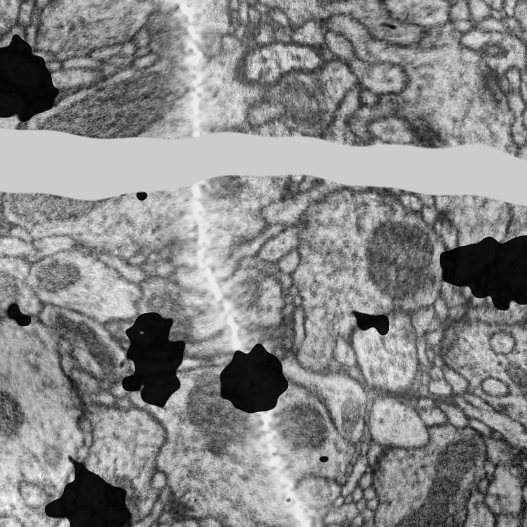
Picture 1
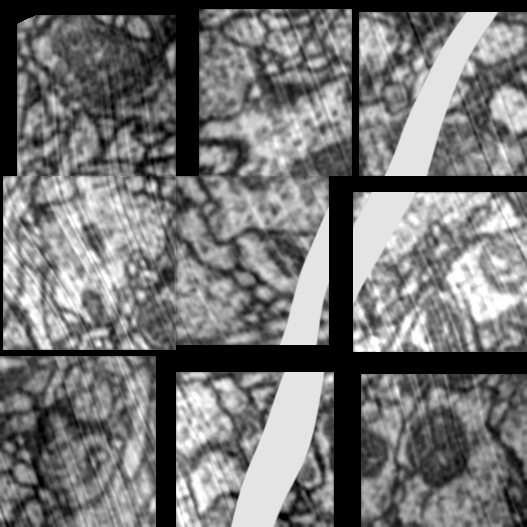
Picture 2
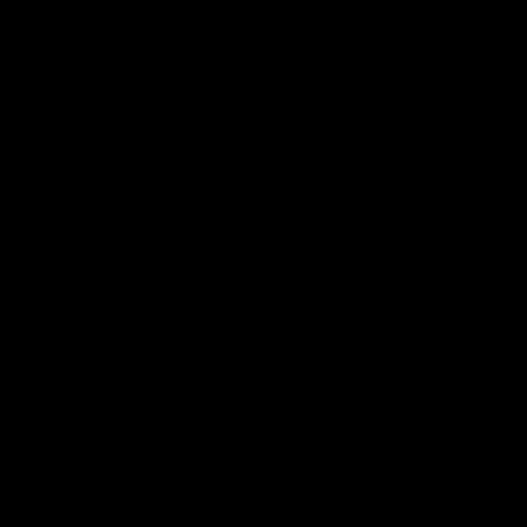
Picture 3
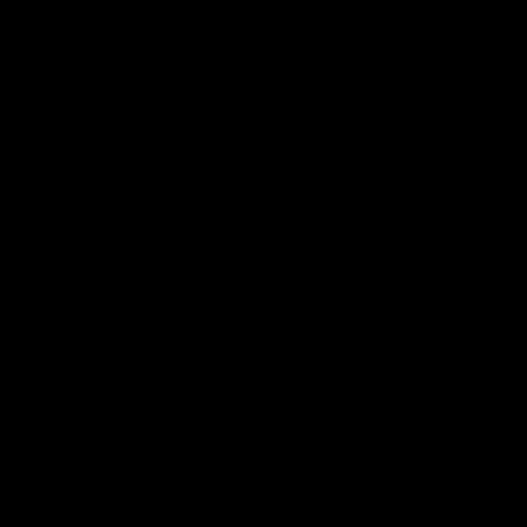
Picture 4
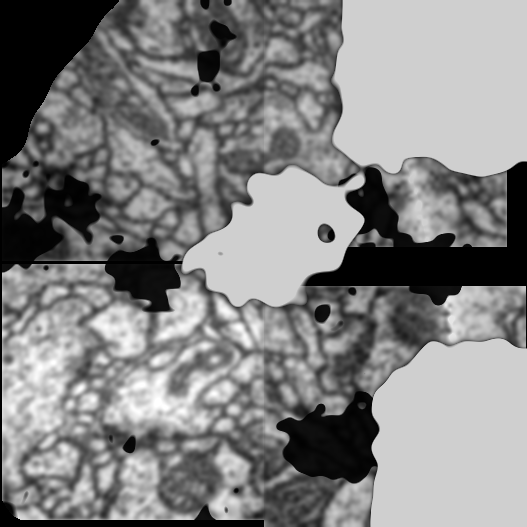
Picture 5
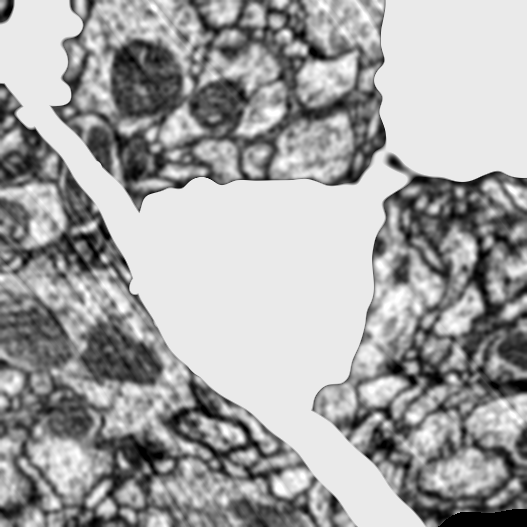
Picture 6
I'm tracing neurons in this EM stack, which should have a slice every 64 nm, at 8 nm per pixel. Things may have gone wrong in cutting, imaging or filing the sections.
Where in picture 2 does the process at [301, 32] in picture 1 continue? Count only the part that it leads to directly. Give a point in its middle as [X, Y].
[151, 138]

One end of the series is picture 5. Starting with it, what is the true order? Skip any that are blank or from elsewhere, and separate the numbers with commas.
5, 2, 6, 1

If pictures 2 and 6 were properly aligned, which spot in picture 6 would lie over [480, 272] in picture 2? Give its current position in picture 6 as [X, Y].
[35, 221]

